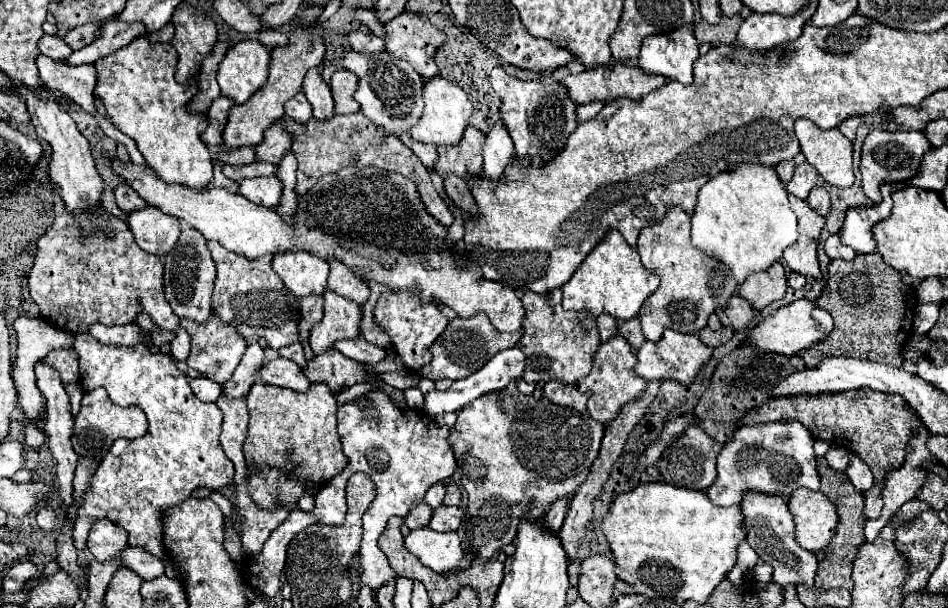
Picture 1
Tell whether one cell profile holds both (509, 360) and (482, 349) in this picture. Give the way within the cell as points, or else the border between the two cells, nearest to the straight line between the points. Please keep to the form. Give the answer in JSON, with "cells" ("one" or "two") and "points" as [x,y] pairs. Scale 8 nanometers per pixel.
{"cells":"two","points":[[454,381],[472,376],[473,372],[484,368],[485,364],[488,364],[489,360],[493,359],[493,356],[518,345]]}

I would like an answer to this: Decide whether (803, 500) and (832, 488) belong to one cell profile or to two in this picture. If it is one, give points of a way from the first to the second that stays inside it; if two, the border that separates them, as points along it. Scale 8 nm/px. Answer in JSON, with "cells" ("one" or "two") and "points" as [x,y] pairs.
{"cells":"two","points":[[816,553],[828,548],[829,542],[831,542],[833,536],[836,536],[837,526],[840,522],[837,505],[820,491]]}

